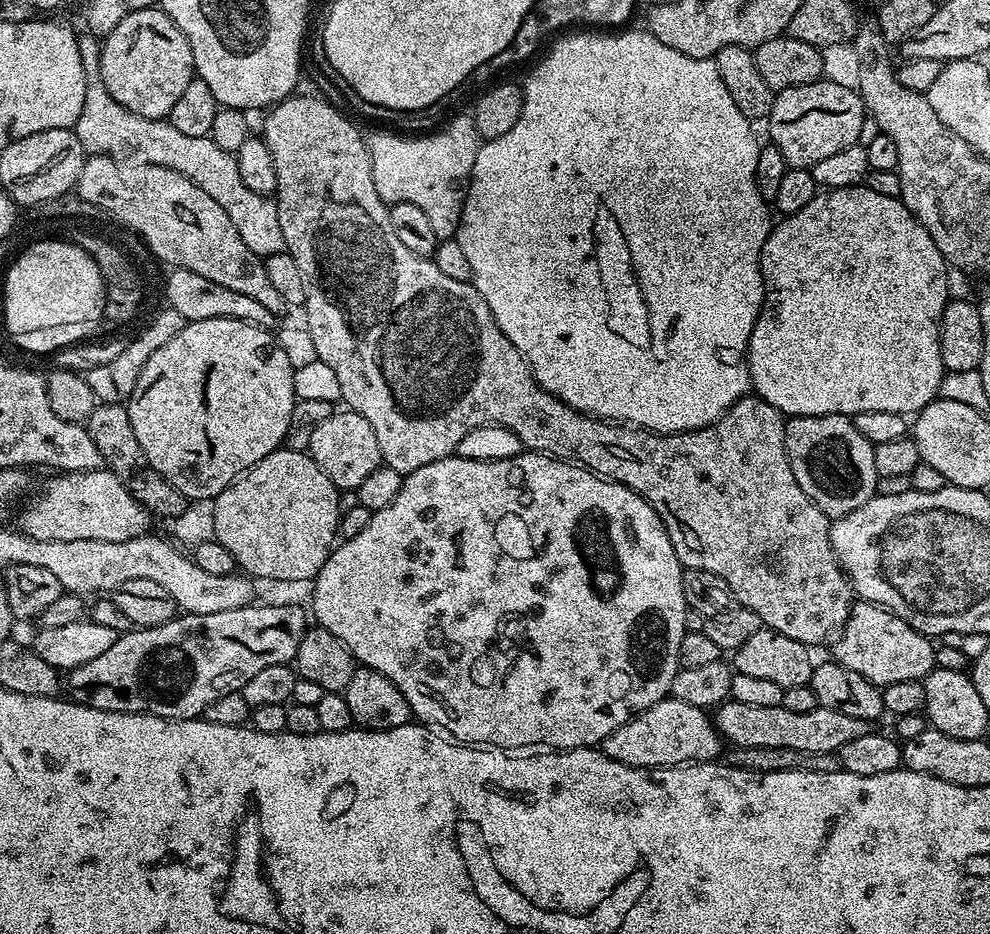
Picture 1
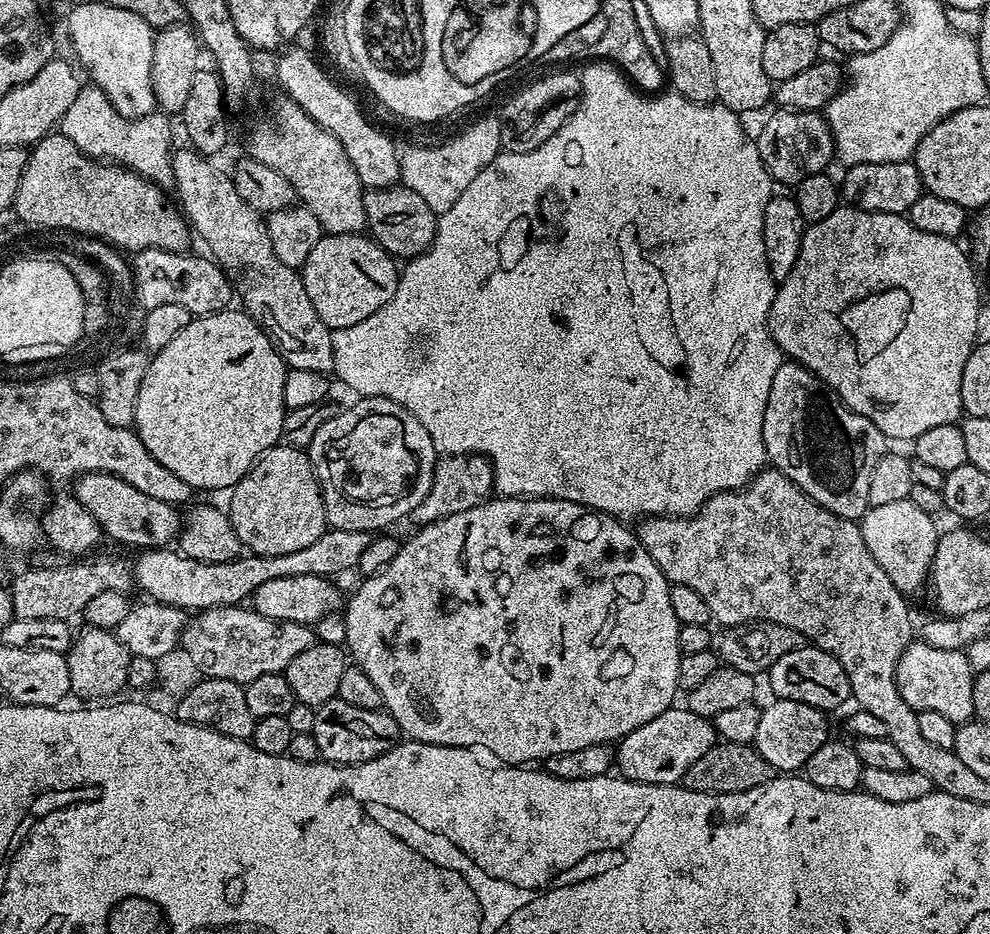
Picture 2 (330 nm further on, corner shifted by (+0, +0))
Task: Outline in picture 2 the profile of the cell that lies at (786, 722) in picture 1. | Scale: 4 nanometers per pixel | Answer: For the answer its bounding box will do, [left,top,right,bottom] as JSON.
[614,706,717,785]

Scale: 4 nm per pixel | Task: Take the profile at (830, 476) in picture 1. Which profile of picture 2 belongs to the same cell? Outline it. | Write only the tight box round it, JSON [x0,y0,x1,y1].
[762,359,886,521]

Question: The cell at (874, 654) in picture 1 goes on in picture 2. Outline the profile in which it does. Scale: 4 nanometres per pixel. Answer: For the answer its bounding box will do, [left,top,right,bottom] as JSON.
[896,638,974,724]

